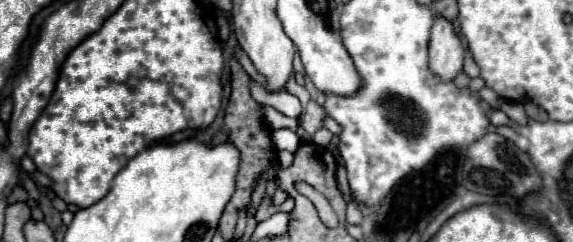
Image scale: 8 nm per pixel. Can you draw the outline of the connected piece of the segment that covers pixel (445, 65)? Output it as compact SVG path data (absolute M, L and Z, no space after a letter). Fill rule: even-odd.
M437 16L431 28L429 66L443 80L453 80L463 68L463 44L453 28L453 22Z

